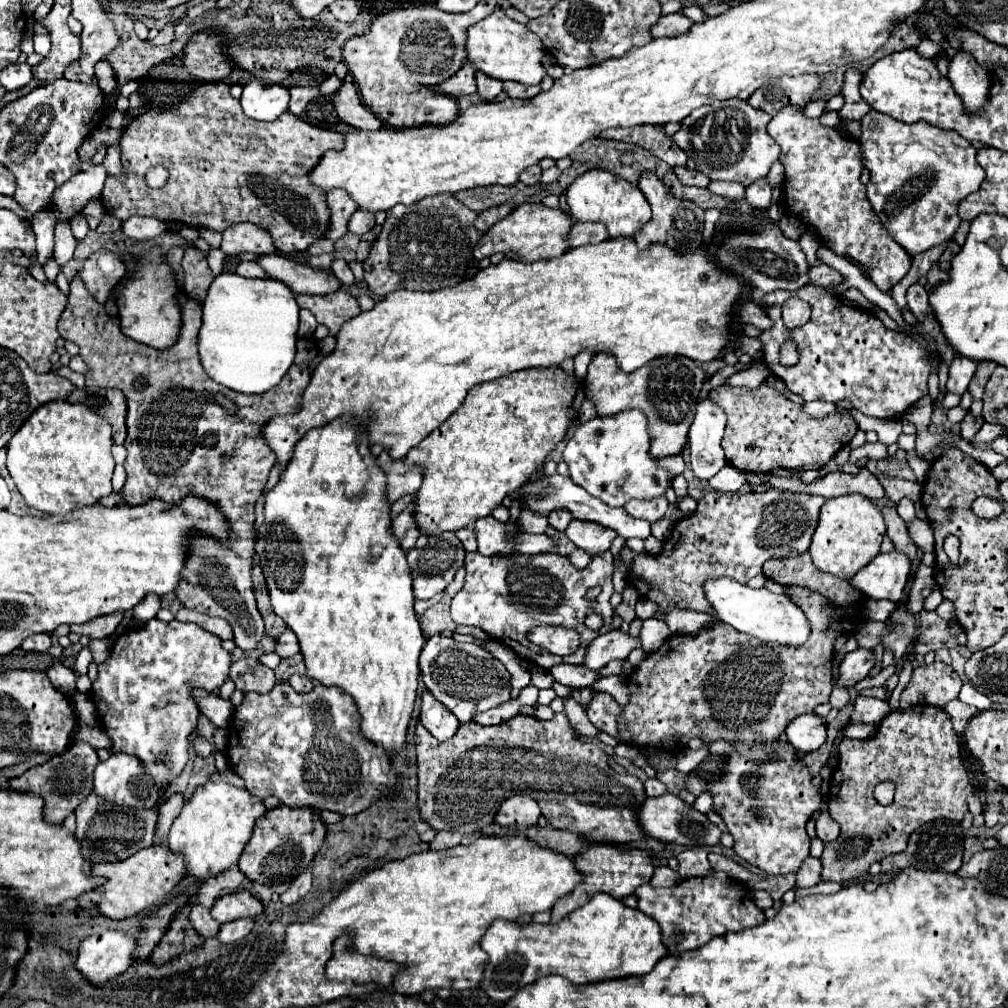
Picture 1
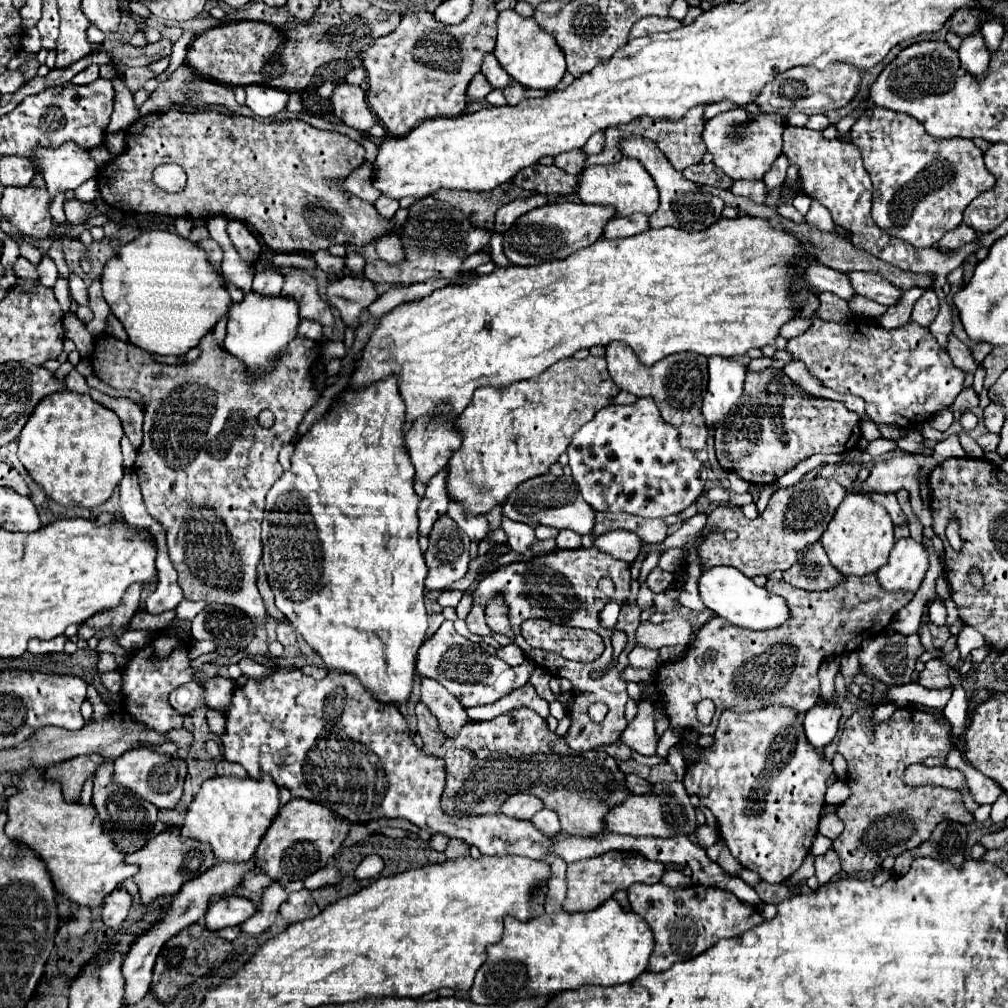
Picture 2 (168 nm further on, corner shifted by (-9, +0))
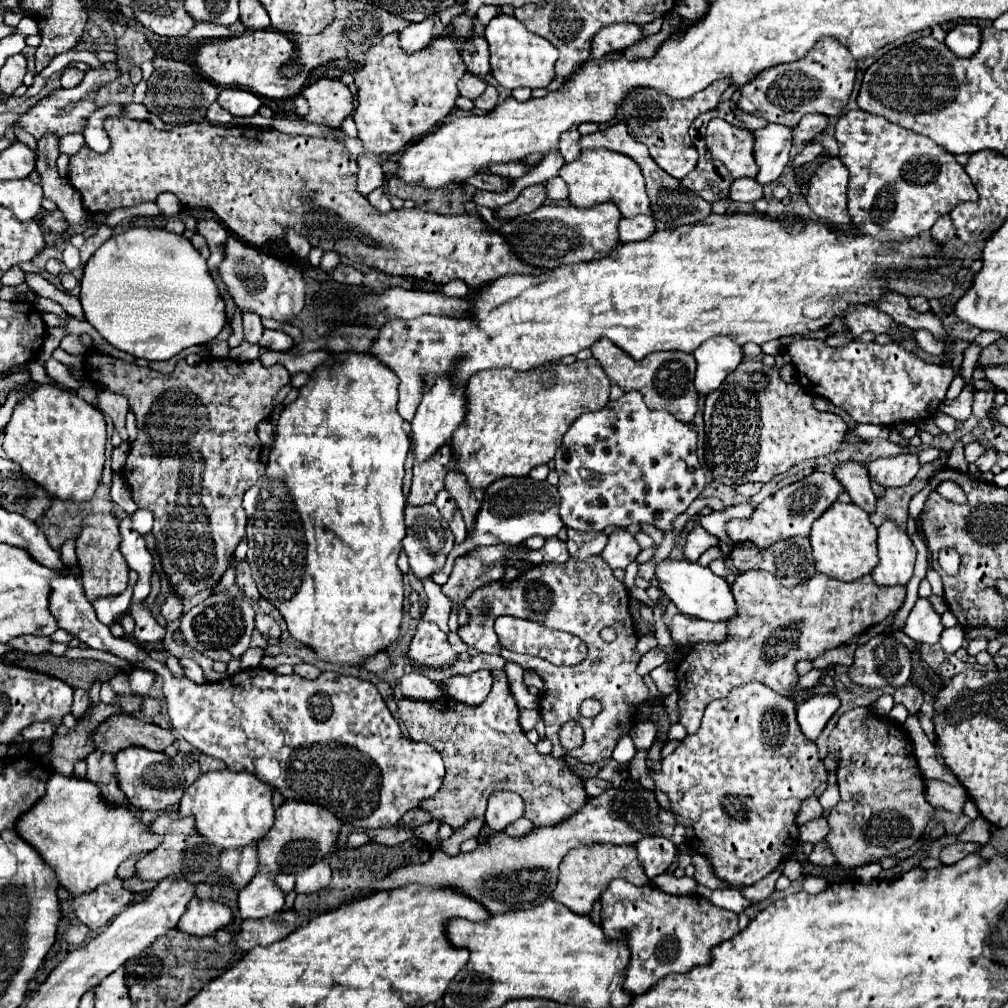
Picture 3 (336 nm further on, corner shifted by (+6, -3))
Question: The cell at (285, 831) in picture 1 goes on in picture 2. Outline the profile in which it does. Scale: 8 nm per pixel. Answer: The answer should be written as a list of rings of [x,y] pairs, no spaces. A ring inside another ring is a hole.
[[[291,799],[279,809],[271,827],[263,835],[255,851],[255,865],[273,881],[301,881],[329,863],[333,853],[345,841],[349,825],[351,823],[345,817],[331,813],[319,803],[311,803],[307,799]]]

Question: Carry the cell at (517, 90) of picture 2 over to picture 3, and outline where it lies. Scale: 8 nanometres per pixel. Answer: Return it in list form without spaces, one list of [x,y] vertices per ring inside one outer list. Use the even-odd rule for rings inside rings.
[[[488,86],[486,92],[474,100],[474,106],[480,108],[480,110],[484,110],[484,112],[494,110],[496,104],[498,104],[498,94],[496,94],[496,88],[494,86]]]

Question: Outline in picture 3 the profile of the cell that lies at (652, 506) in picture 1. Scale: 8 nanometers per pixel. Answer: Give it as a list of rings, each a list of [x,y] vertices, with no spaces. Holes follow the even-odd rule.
[[[568,530],[568,554],[574,560],[584,560],[588,556],[600,554],[602,548],[606,546],[606,536],[602,532],[576,532],[576,530]]]

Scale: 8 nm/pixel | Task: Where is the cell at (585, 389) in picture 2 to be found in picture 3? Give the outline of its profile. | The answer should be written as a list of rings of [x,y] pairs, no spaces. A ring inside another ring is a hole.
[[[596,358],[572,364],[544,364],[532,372],[516,372],[512,368],[492,368],[492,372],[476,372],[466,386],[468,414],[452,436],[456,468],[464,472],[468,484],[474,488],[488,488],[494,480],[504,476],[528,476],[536,466],[548,464],[554,458],[556,446],[576,418],[584,412],[596,412],[610,400],[610,380]]]

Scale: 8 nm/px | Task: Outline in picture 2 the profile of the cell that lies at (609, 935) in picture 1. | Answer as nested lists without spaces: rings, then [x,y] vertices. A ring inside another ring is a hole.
[[[607,899],[591,913],[543,913],[525,923],[507,915],[501,941],[487,947],[487,961],[475,975],[471,1001],[511,1005],[517,999],[551,995],[581,985],[631,983],[647,971],[653,947],[651,927],[637,913],[625,911],[615,899]]]

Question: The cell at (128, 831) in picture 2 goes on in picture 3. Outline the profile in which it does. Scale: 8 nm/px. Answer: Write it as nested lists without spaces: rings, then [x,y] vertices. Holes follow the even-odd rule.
[[[94,750],[94,752],[86,758],[86,764],[88,764],[88,774],[86,774],[86,778],[92,780],[110,802],[126,804],[126,796],[124,796],[124,792],[120,792],[118,780],[116,780],[114,754]]]

